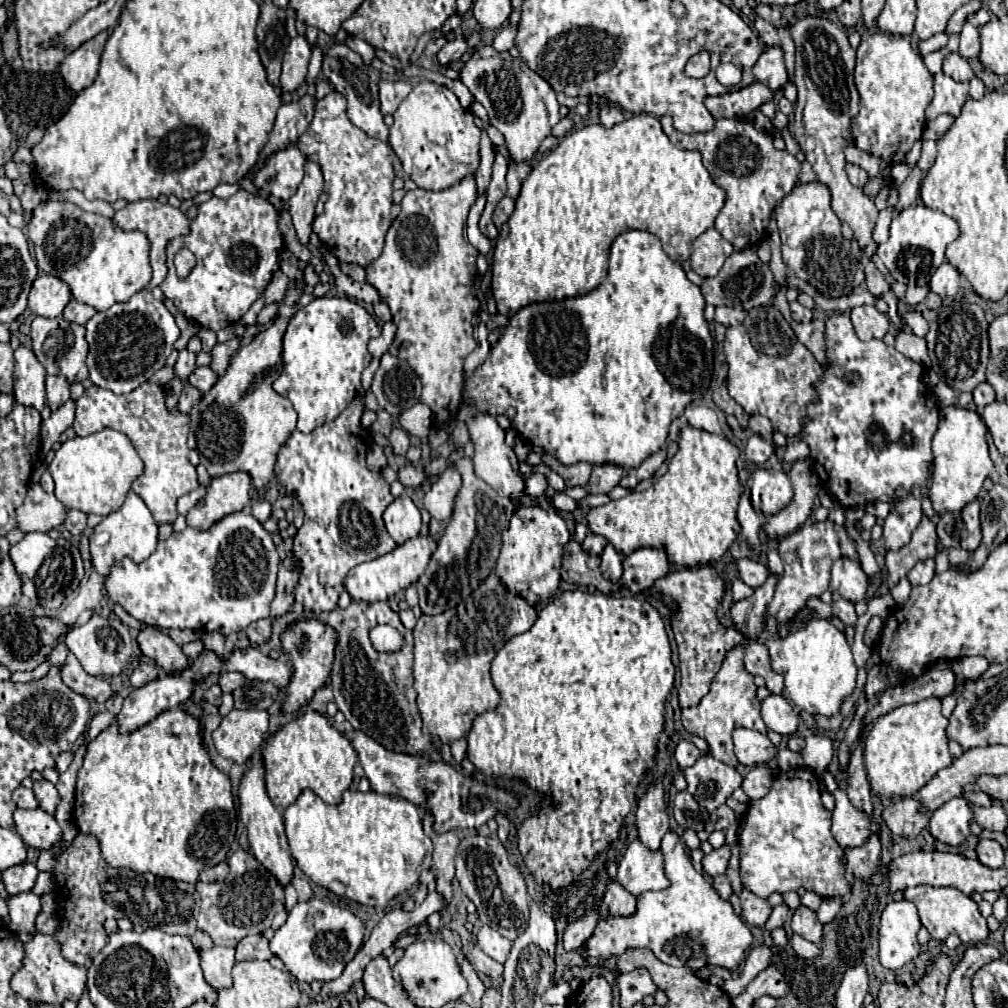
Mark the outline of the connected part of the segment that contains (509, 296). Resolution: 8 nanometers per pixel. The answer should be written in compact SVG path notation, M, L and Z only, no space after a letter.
M650 113L632 115L610 129L586 125L568 133L562 143L530 171L516 199L516 209L496 239L492 293L498 313L512 317L518 309L536 301L566 299L592 291L606 279L612 241L628 229L654 233L672 261L686 261L692 241L714 225L724 197L724 189L712 181L702 165L700 153L672 145L662 131L660 119Z

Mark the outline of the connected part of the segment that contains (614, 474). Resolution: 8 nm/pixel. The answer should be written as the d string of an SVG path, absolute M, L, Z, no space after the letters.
M612 463L594 465L592 477L590 477L586 489L590 493L608 493L612 487L618 485L622 475L624 475L624 469L618 467L618 465L612 465Z

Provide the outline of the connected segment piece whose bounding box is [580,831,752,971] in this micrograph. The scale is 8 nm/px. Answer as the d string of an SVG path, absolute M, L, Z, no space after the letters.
M668 831L660 848L670 887L638 895L636 911L630 917L610 915L598 921L594 933L580 947L582 957L610 959L620 957L628 949L644 947L650 949L658 961L674 967L690 967L696 971L704 965L720 965L724 969L738 969L752 945L750 929L734 913L730 901L724 901L714 887L694 871L684 843L676 833Z

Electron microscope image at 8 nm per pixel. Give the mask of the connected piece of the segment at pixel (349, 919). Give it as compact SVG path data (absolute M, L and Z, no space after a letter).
M312 897L310 901L298 901L288 921L270 939L270 951L280 957L286 969L298 979L298 983L334 981L342 975L346 963L358 953L364 937L364 923L350 909L342 909L336 903Z

